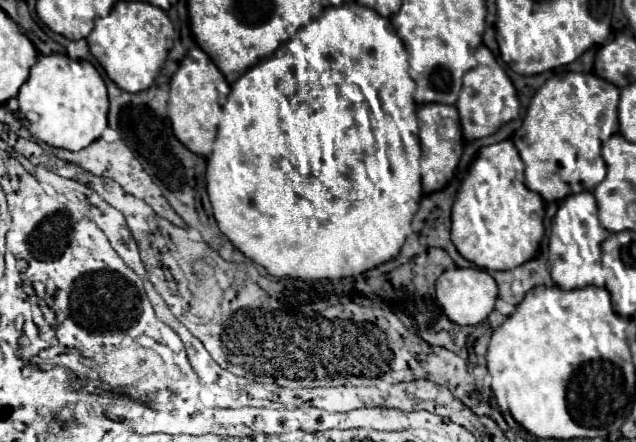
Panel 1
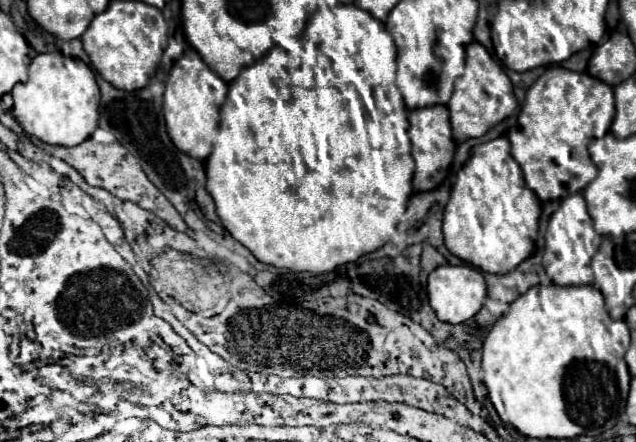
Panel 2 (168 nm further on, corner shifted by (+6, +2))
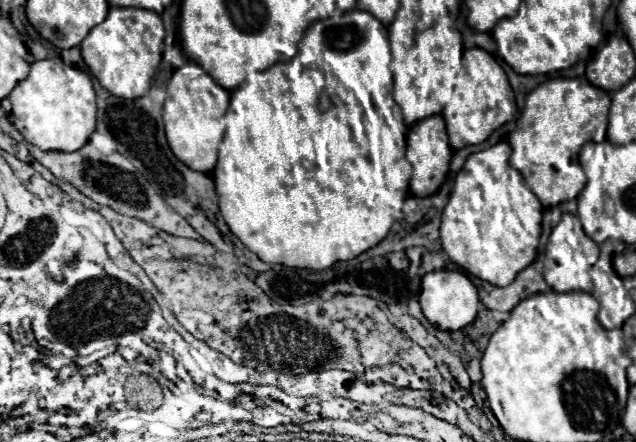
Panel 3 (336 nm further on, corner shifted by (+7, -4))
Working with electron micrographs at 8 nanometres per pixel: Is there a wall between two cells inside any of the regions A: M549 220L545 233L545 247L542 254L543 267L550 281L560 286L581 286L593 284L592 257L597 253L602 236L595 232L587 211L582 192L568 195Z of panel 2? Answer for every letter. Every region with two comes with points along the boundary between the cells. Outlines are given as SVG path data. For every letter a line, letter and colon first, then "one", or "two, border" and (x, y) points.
A: one

